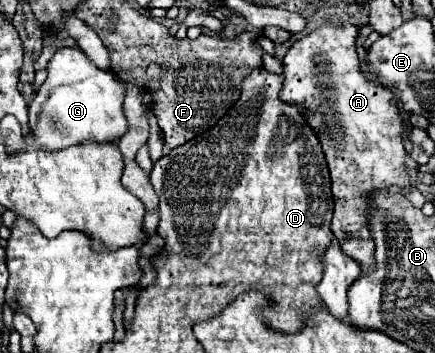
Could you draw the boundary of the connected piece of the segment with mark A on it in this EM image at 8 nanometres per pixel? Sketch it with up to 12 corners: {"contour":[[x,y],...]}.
{"contour":[[349,22],[283,60],[331,174],[331,230],[375,268],[365,196],[409,186],[395,96]]}

